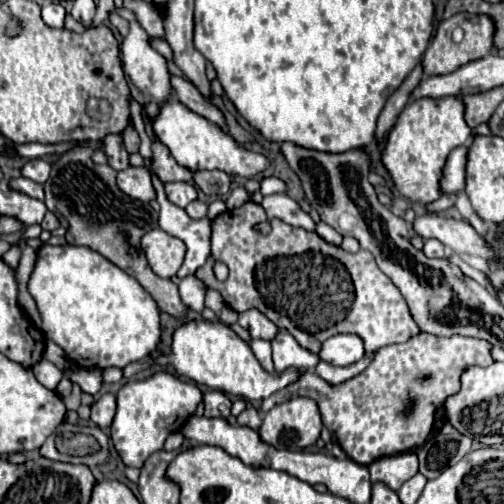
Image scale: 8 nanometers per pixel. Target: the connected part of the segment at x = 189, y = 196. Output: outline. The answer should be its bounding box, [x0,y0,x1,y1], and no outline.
[164,182,198,208]

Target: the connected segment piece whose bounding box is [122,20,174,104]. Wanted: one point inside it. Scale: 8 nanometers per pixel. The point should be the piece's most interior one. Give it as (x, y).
(146, 68)

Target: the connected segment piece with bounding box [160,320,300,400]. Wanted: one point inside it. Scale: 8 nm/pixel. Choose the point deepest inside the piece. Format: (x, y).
(210, 353)

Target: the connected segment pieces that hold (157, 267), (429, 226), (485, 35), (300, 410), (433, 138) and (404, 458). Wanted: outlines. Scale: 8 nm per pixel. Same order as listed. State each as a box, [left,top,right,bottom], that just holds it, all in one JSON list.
[[140,228,186,278],[414,214,492,258],[422,14,494,76],[260,396,322,450],[382,96,472,204],[368,452,418,490]]

